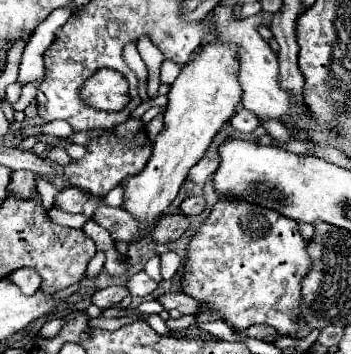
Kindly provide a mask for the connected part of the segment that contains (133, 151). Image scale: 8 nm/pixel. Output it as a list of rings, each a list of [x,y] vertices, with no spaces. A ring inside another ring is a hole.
[[[129,119],[117,128],[105,130],[101,136],[93,138],[85,146],[85,156],[81,160],[71,160],[65,166],[65,178],[77,188],[85,188],[93,192],[93,196],[105,196],[111,188],[119,186],[119,182],[127,176],[135,176],[143,170],[151,156],[151,140],[143,130],[143,120]]]

